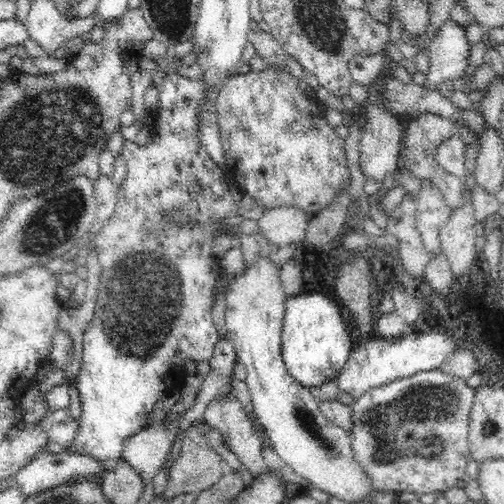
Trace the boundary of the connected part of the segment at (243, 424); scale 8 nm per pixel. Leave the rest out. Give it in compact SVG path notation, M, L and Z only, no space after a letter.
M234 395L211 400L209 406L205 408L203 418L208 421L211 428L222 434L230 450L252 476L270 471L262 459L262 440L255 432L242 404Z

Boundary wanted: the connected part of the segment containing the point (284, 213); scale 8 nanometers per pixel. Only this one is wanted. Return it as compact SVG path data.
M293 206L270 208L257 220L258 232L276 246L298 244L305 241L310 218L310 214Z

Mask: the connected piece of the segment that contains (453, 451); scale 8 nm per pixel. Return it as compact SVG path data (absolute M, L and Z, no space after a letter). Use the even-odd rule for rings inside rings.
M430 370L428 372L418 372L410 378L395 381L380 388L370 388L366 394L362 394L360 398L353 400L351 404L352 409L352 431L350 431L350 439L352 449L355 451L354 459L362 465L364 473L370 477L370 485L374 490L380 492L398 492L407 490L414 492L417 496L422 494L443 493L449 488L456 487L456 482L460 479L467 479L466 460L469 458L469 422L470 422L470 408L474 404L476 398L476 389L471 388L467 384L467 380L458 377L449 376L444 370Z

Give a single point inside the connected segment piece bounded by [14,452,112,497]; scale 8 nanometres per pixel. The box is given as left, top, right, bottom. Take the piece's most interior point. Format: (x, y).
(47, 470)

